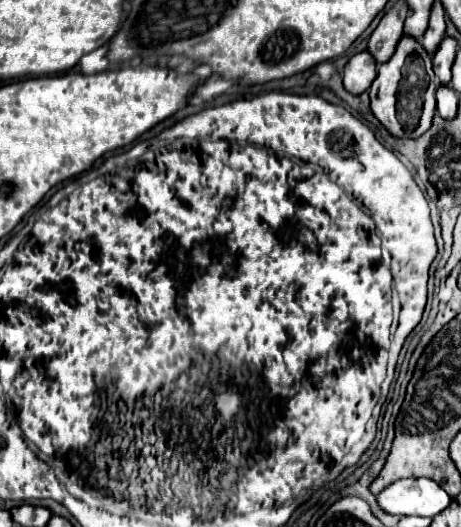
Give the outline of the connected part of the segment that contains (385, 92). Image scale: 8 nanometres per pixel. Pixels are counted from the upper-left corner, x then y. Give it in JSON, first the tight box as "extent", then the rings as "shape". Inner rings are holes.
{"extent":[370,37,432,137],"shape":[[[402,37],[402,41],[396,47],[396,53],[392,55],[392,59],[386,65],[378,65],[378,75],[370,87],[370,103],[372,103],[372,113],[374,117],[388,129],[390,135],[394,137],[406,137],[406,131],[398,119],[398,91],[400,91],[400,81],[402,81],[402,69],[406,65],[406,61],[416,55],[426,73],[432,75],[432,63],[428,53],[424,51],[422,43],[410,39],[410,37]]]}

